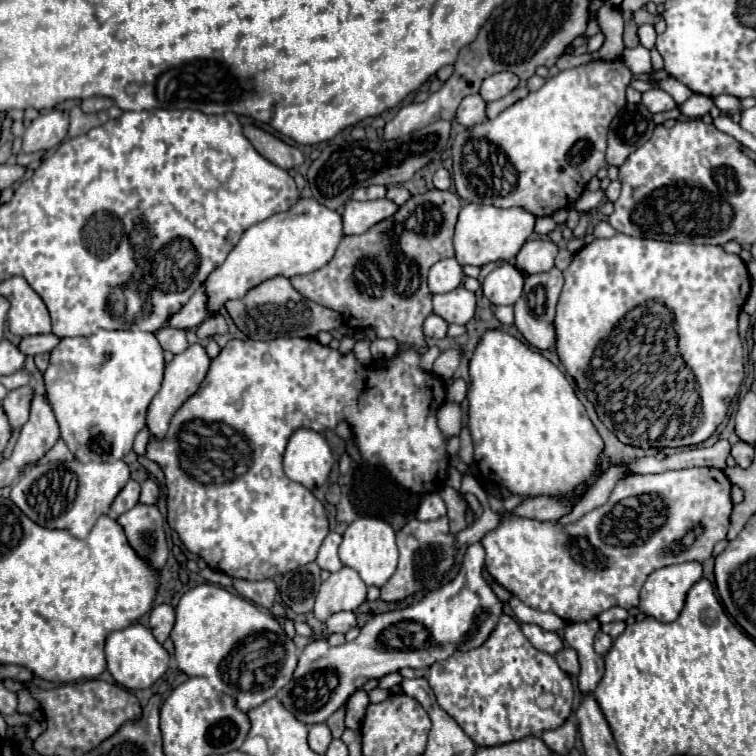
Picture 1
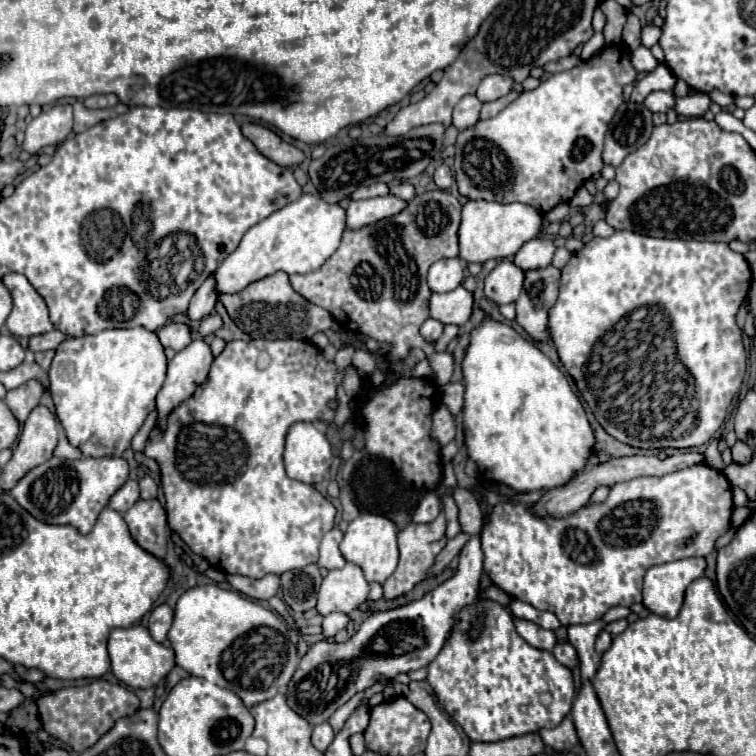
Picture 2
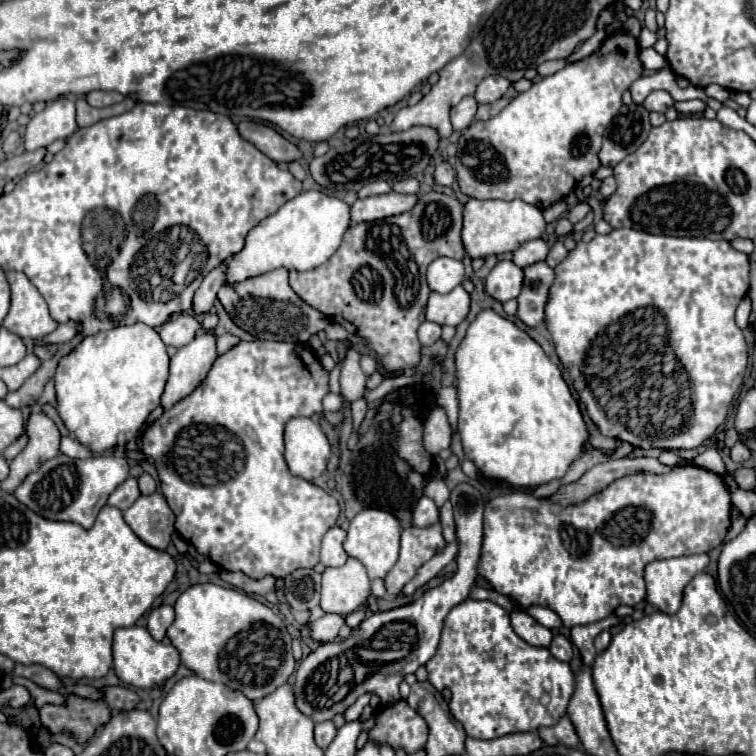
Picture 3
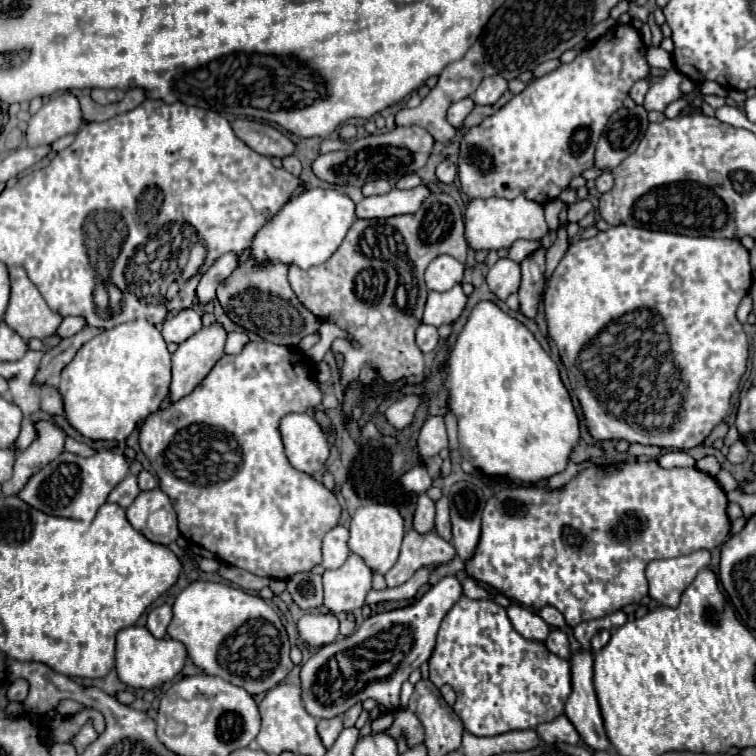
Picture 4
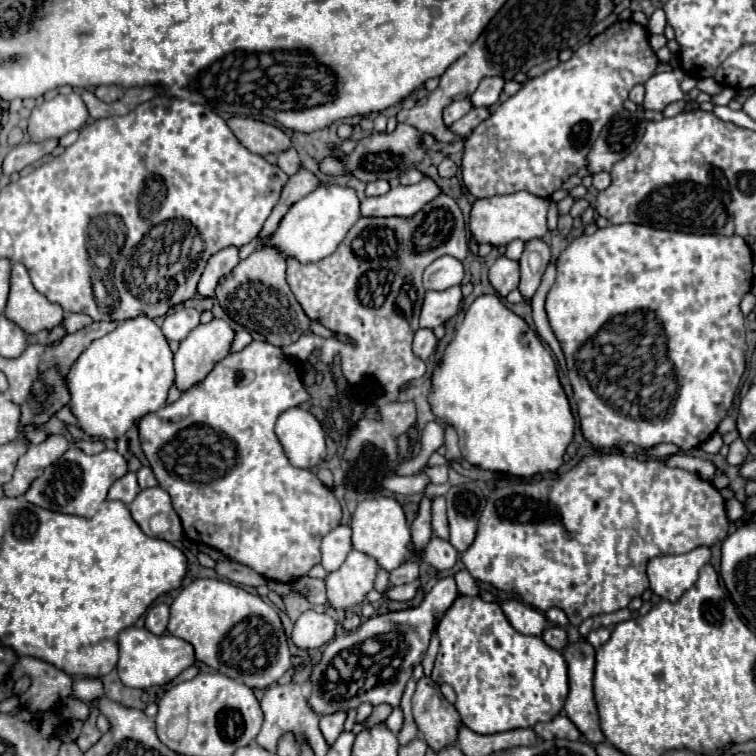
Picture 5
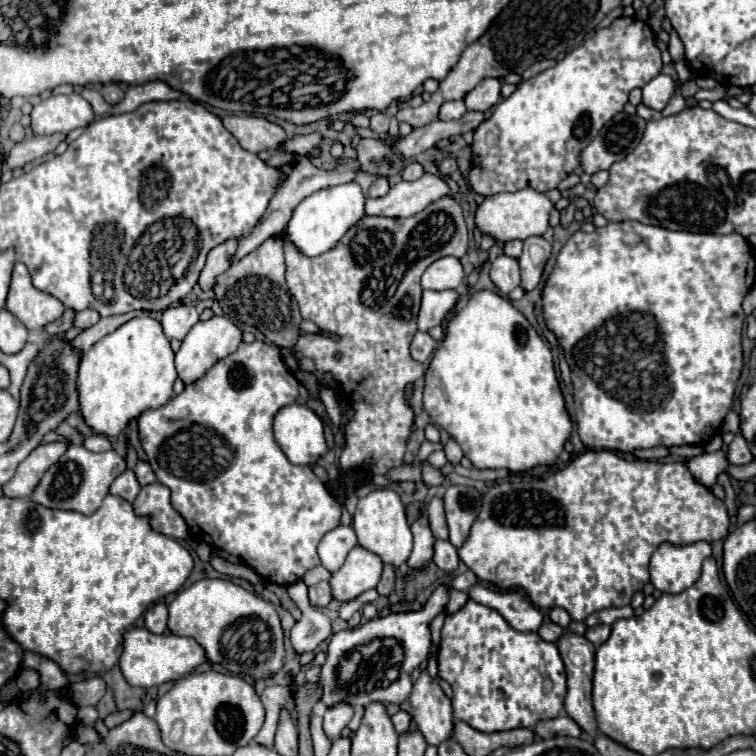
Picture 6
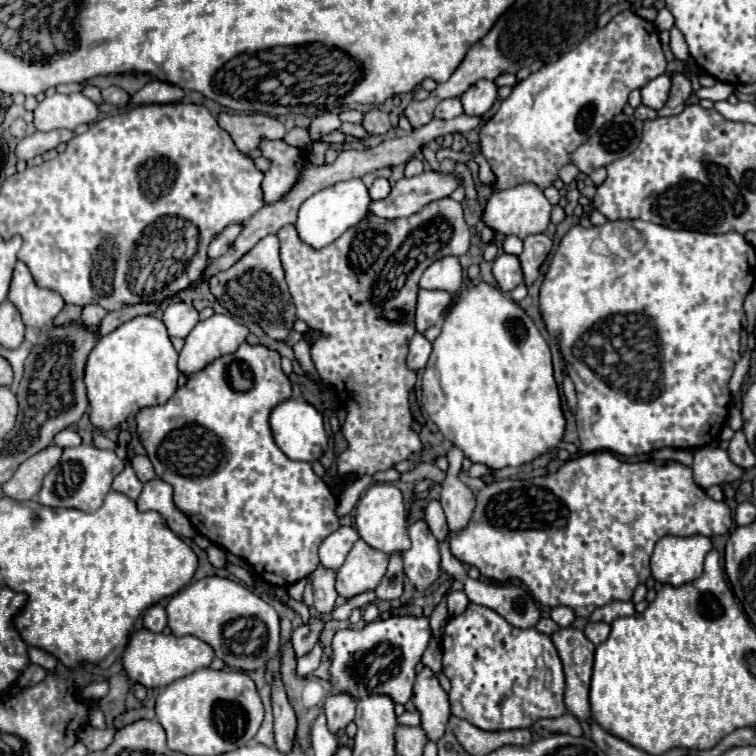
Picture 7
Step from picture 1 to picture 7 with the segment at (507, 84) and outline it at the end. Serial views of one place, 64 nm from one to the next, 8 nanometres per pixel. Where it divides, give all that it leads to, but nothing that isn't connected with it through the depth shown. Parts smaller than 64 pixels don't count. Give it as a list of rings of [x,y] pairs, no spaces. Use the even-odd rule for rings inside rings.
[[[478,80],[476,84],[472,84],[472,88],[468,88],[468,92],[464,92],[464,96],[460,96],[460,102],[464,106],[464,114],[468,116],[482,116],[486,114],[492,104],[496,102],[496,84],[490,80]]]

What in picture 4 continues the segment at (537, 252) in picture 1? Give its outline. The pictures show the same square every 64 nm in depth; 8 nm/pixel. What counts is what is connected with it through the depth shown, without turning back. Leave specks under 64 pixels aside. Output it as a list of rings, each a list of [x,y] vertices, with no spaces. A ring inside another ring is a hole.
[[[516,240],[510,248],[508,248],[508,258],[514,262],[522,262],[530,252],[534,252],[540,246],[540,242],[532,242],[532,240]]]

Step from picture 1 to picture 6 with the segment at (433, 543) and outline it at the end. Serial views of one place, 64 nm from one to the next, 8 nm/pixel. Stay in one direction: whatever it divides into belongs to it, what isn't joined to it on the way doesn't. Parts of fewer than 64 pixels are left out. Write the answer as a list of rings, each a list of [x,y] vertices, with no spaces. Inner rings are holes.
[[[436,540],[434,544],[434,564],[446,572],[454,572],[460,564],[456,548],[448,540]]]

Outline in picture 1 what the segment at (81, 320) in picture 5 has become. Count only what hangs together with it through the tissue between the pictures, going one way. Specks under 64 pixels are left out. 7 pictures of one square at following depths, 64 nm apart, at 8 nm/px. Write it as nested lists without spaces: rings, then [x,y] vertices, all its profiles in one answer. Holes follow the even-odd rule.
[[[52,332],[50,334],[38,334],[38,336],[26,336],[22,338],[20,342],[20,350],[28,356],[34,356],[34,354],[44,354],[44,352],[50,352],[54,350],[54,346],[60,342],[58,336],[54,336]]]

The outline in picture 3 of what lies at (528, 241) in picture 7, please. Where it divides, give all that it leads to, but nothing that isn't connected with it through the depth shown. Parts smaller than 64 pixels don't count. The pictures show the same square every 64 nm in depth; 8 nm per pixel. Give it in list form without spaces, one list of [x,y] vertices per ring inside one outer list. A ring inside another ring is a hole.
[[[536,262],[524,268],[524,286],[518,296],[516,316],[528,324],[538,326],[544,320],[544,306],[548,300],[548,290],[554,280],[554,270],[546,262]]]

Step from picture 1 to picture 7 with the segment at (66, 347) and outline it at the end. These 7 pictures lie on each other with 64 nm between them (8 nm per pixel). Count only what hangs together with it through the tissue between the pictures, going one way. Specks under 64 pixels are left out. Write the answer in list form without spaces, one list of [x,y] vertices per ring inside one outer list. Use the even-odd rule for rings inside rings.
[[[136,316],[114,332],[100,338],[86,362],[86,388],[90,400],[90,420],[102,430],[112,430],[130,414],[146,406],[170,400],[178,384],[178,352],[174,350],[164,322],[154,316]]]

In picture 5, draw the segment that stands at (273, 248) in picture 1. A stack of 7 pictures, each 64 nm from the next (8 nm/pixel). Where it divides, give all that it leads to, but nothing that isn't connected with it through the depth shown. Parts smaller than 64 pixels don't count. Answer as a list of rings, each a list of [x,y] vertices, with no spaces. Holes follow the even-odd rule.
[[[320,186],[302,200],[298,200],[282,218],[278,230],[270,234],[264,244],[272,244],[282,250],[284,256],[294,256],[302,264],[318,262],[330,256],[344,240],[346,232],[360,218],[360,198],[354,188],[344,186]]]

